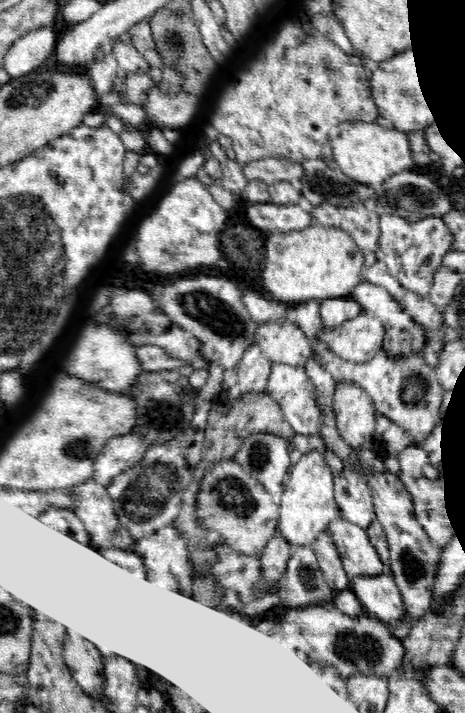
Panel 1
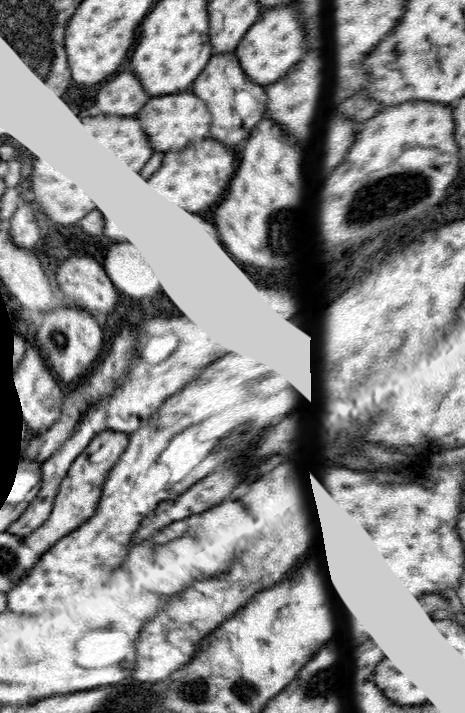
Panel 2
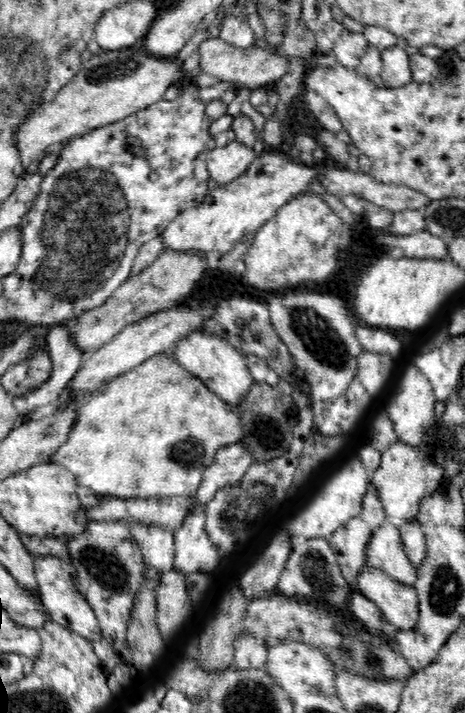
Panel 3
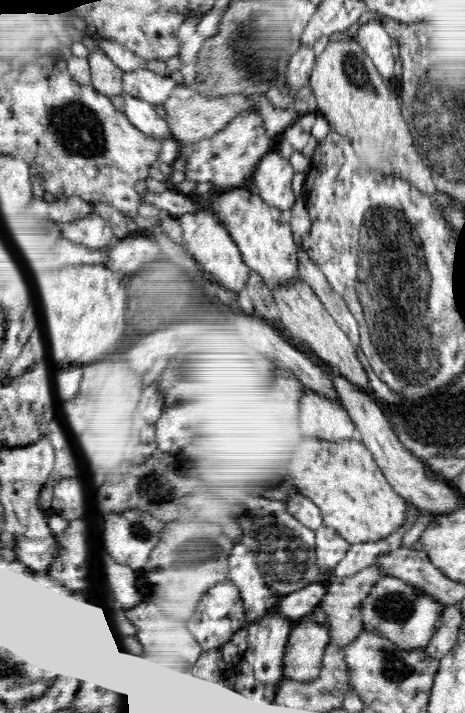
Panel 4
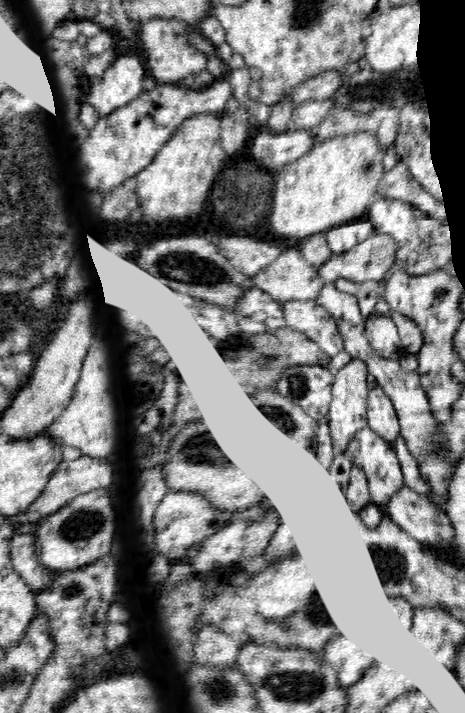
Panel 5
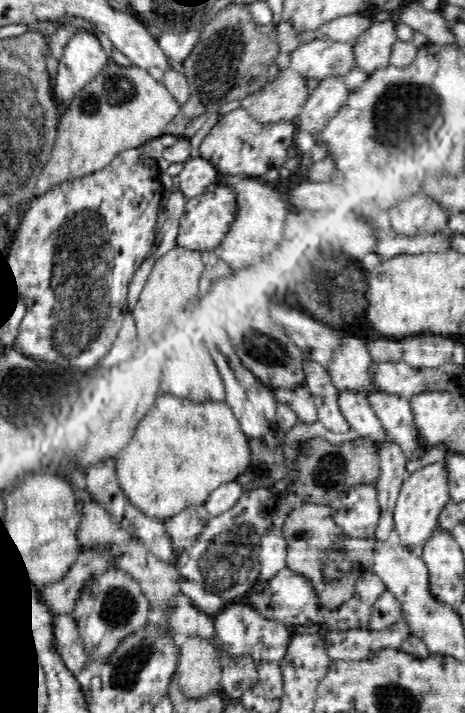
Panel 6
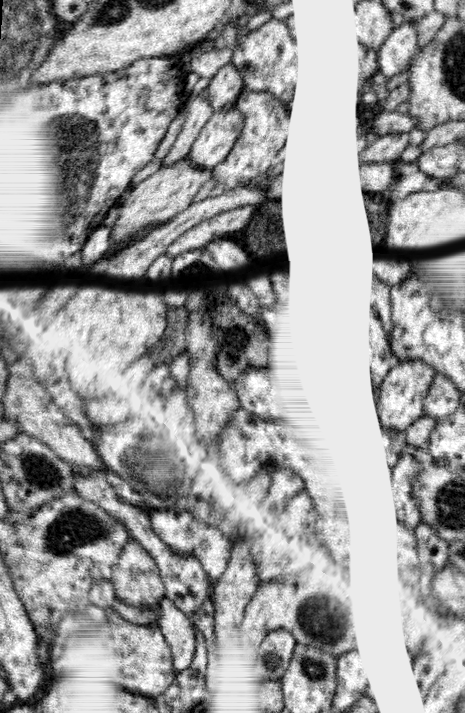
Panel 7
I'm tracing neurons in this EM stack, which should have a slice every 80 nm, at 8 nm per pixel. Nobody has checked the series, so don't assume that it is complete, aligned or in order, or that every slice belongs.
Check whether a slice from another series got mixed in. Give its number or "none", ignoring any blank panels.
2

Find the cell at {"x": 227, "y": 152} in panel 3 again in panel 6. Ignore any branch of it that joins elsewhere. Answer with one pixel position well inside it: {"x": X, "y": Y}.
{"x": 198, "y": 176}

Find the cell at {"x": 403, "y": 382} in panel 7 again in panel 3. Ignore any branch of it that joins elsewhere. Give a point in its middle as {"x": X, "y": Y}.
{"x": 337, "y": 493}

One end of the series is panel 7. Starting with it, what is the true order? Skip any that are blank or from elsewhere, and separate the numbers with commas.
7, 6, 4, 5, 1, 3

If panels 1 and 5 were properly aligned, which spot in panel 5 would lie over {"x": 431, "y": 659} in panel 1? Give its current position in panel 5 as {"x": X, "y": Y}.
{"x": 458, "y": 570}

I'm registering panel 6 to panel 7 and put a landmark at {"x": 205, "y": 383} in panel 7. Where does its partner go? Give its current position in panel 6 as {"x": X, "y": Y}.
{"x": 298, "y": 507}

